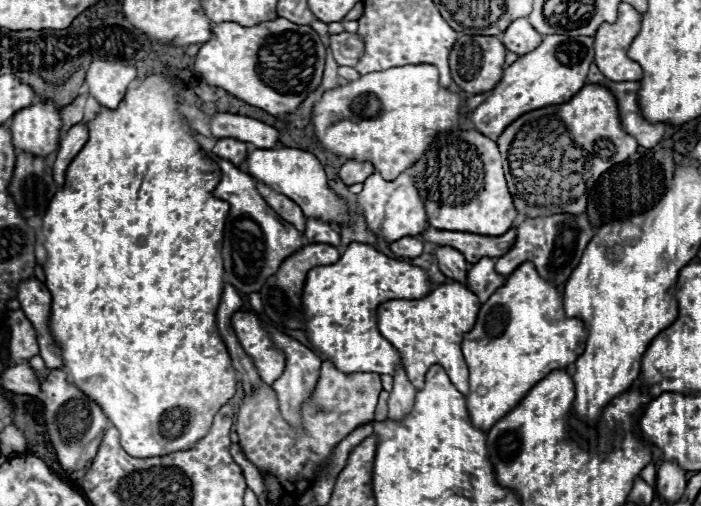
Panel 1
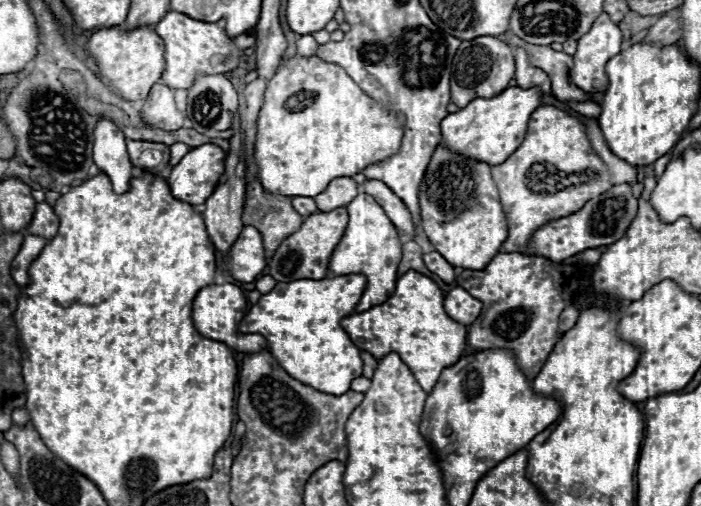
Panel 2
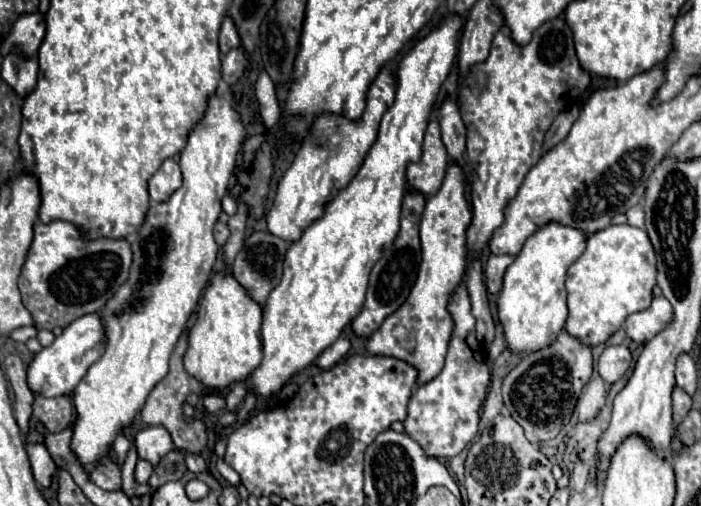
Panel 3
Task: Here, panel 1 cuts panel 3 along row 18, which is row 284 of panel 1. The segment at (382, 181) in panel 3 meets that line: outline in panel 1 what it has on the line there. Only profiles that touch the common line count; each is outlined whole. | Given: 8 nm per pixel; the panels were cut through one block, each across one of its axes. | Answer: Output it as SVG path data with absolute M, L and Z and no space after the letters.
M452 282L442 284L420 300L388 300L378 306L378 328L380 334L400 352L402 364L406 368L408 380L416 386L424 386L424 374L432 364L440 364L452 384L468 394L468 366L464 362L460 342L462 334L472 330L476 316L480 310L480 302L476 294L472 294L466 286Z

